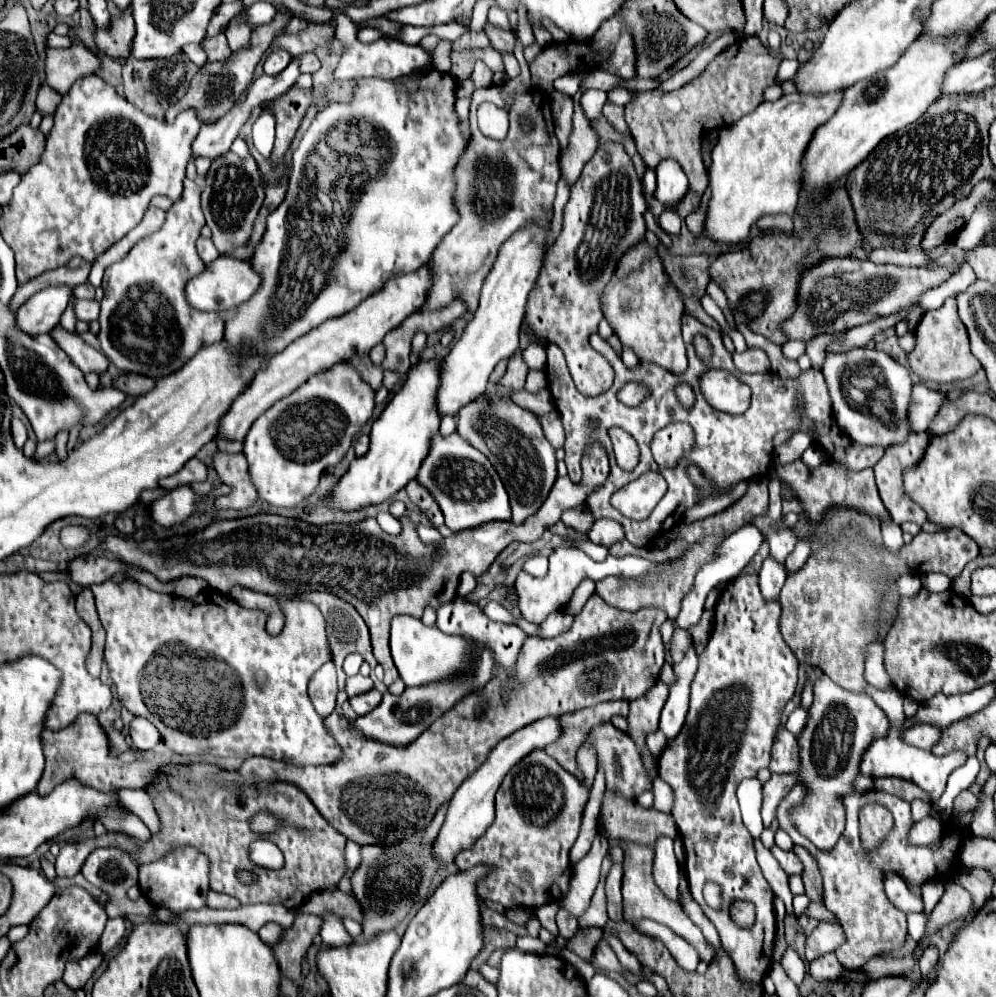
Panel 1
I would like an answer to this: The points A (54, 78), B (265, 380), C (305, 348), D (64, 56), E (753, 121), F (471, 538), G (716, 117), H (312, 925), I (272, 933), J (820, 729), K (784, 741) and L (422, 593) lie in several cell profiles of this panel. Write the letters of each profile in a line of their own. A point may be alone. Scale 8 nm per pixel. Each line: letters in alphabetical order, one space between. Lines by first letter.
A D
B C
E
F L
G
H
I
J
K

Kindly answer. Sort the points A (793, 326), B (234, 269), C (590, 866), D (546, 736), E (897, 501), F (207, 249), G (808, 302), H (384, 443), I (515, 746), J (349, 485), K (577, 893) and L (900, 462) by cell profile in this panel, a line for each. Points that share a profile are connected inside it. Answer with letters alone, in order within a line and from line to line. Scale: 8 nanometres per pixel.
A G
B
C K
D I
E L
F
H J

